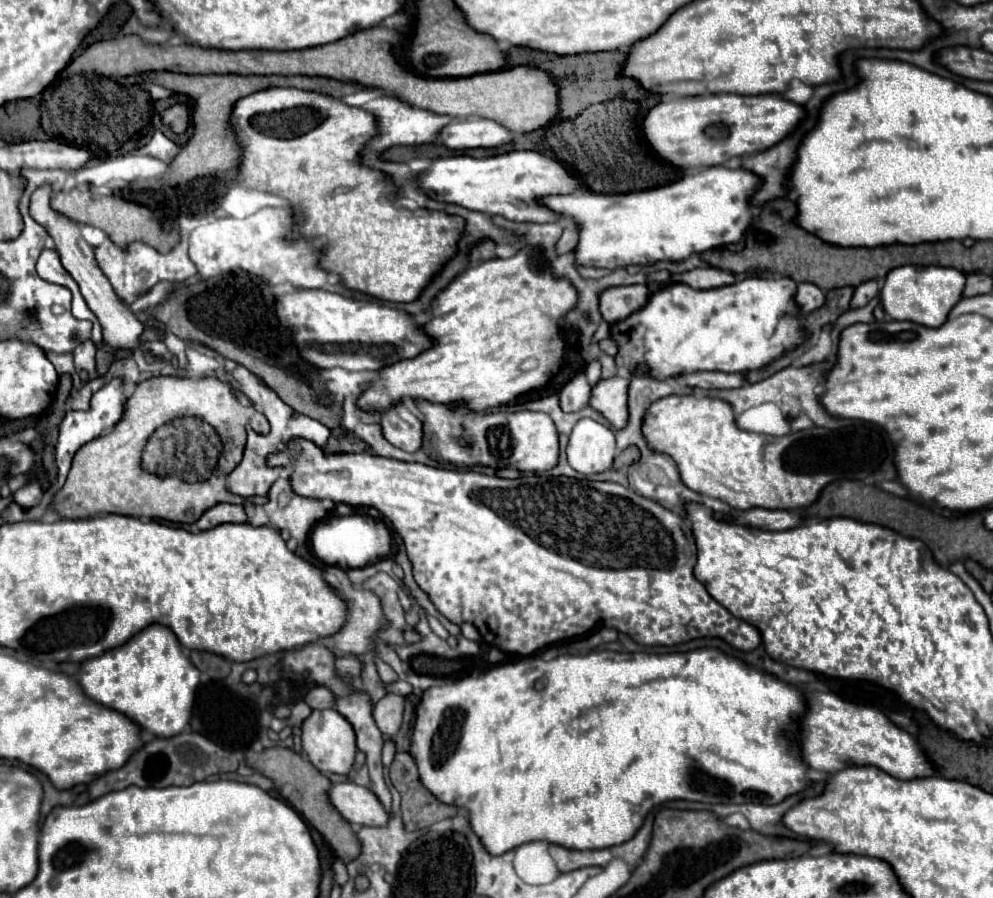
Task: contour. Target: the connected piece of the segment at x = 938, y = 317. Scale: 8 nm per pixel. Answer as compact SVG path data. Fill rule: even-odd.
M903 265L887 275L885 285L881 289L881 303L885 313L895 321L913 321L925 327L941 327L949 311L963 297L963 285L965 273L953 267Z

